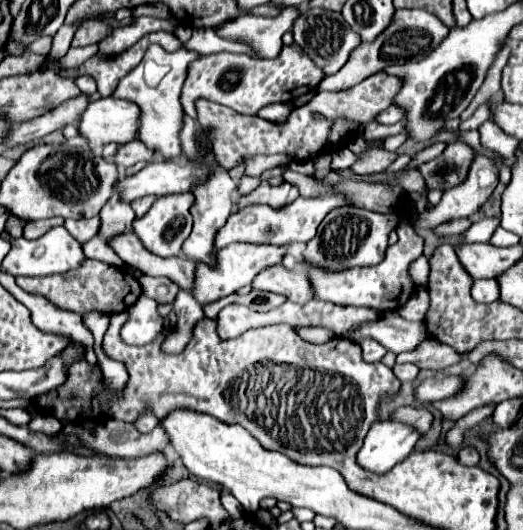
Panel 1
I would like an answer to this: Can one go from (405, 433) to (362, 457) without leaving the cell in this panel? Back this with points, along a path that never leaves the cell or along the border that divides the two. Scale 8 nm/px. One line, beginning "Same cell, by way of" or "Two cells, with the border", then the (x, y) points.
Same cell, by way of (364, 459)

